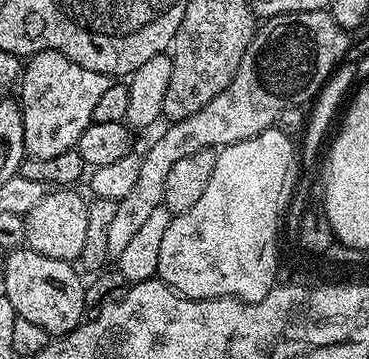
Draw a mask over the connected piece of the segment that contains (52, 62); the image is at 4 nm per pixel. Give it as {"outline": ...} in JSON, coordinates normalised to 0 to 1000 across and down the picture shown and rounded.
{"outline":[[[136,134],[76,159],[51,226],[70,426],[106,446],[152,446],[206,415],[225,362],[255,343],[274,270],[290,256],[285,234],[290,217],[276,201],[236,195]]]}

